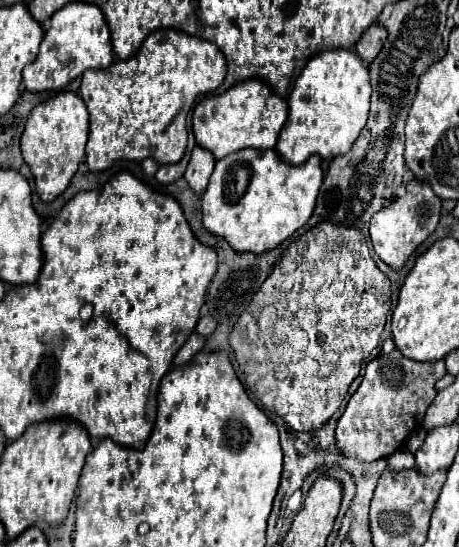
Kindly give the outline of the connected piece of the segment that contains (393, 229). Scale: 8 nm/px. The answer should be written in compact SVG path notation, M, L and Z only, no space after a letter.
M412 179L406 185L406 195L394 199L388 207L384 207L372 217L370 221L372 247L386 265L390 265L392 269L400 269L406 263L406 259L418 249L418 245L426 241L428 235L434 233L438 219L440 219L440 199L426 181Z

